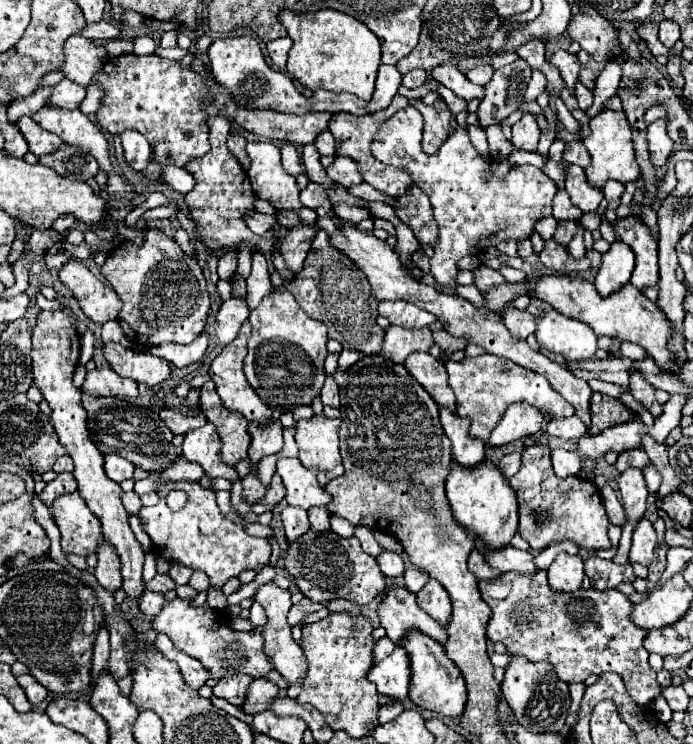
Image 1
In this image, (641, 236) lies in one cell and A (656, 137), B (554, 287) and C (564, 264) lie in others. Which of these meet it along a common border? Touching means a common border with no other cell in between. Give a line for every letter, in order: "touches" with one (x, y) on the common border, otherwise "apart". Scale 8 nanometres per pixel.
A: apart
B: touches (634, 286)
C: apart

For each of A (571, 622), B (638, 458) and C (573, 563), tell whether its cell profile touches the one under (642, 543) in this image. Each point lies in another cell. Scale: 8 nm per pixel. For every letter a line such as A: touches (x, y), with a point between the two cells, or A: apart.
A: apart
B: apart
C: apart

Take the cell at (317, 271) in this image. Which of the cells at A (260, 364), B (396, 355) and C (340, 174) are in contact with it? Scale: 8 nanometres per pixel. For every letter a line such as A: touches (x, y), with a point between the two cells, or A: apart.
A: touches (306, 312)
B: touches (382, 341)
C: apart

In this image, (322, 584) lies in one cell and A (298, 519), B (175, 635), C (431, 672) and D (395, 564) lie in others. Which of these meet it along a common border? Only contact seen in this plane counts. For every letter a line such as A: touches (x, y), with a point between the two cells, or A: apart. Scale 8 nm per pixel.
A: touches (300, 537)
B: apart
C: apart
D: touches (380, 569)

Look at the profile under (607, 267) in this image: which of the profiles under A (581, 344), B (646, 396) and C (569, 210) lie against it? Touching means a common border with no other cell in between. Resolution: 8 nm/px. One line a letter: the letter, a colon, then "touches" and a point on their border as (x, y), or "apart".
A: apart
B: apart
C: apart

